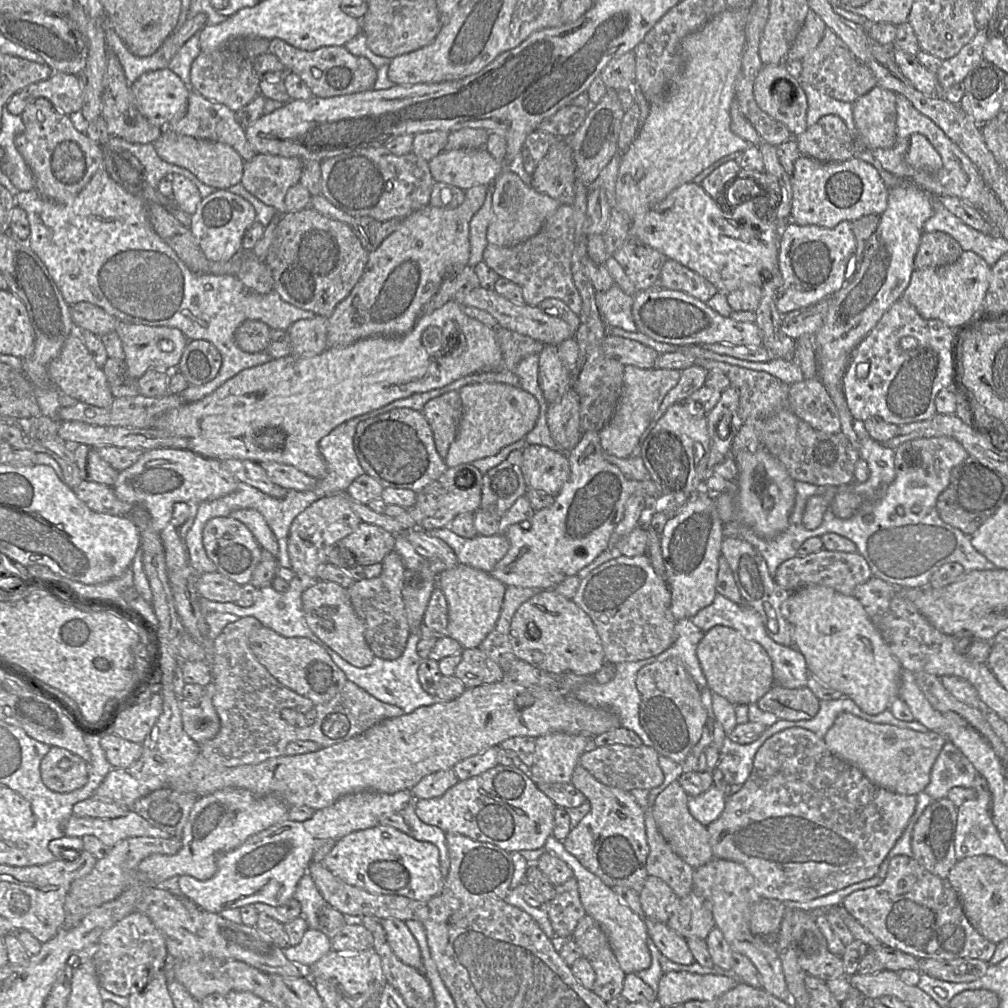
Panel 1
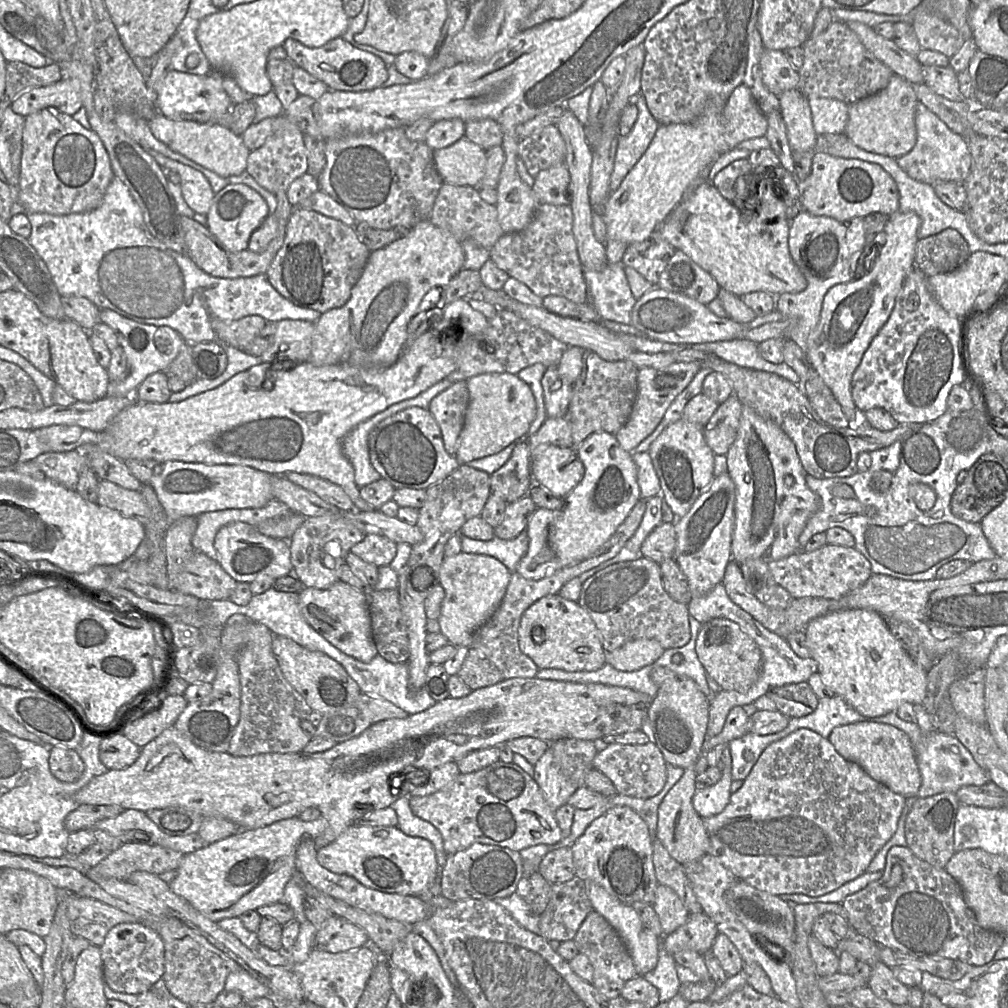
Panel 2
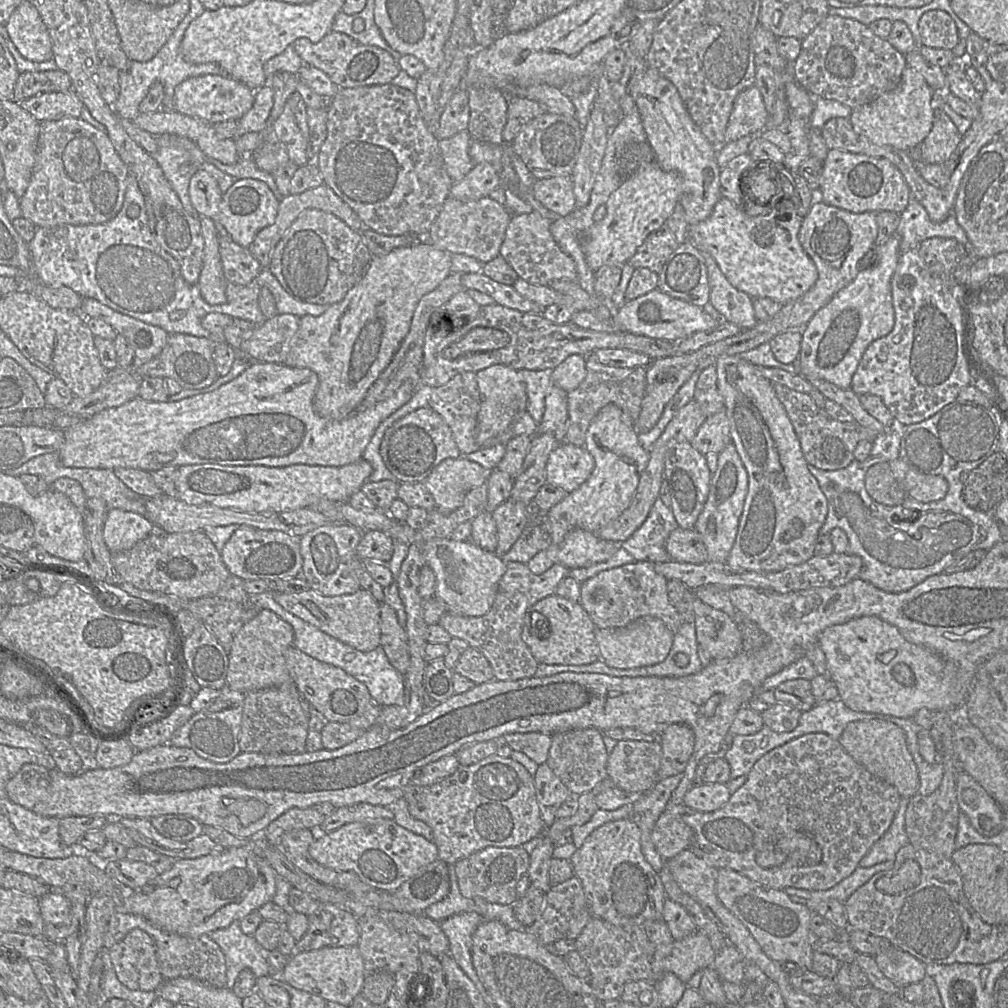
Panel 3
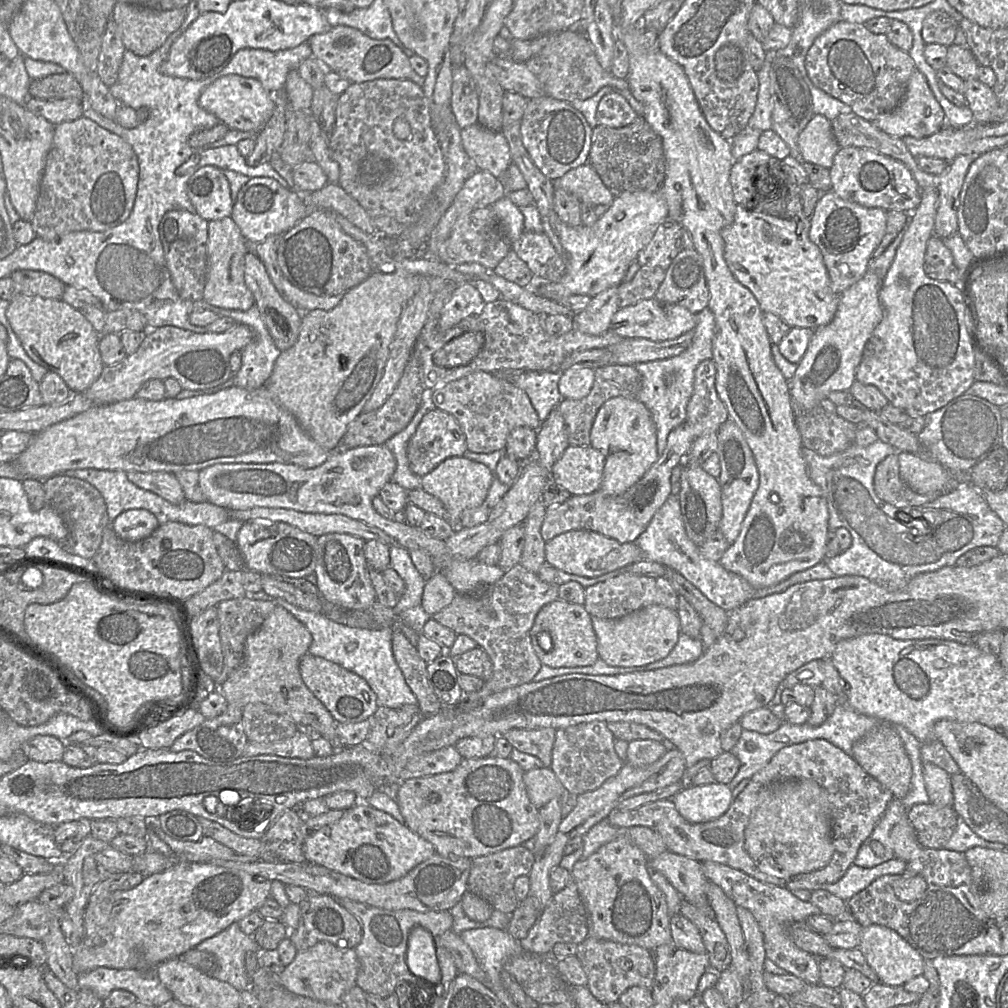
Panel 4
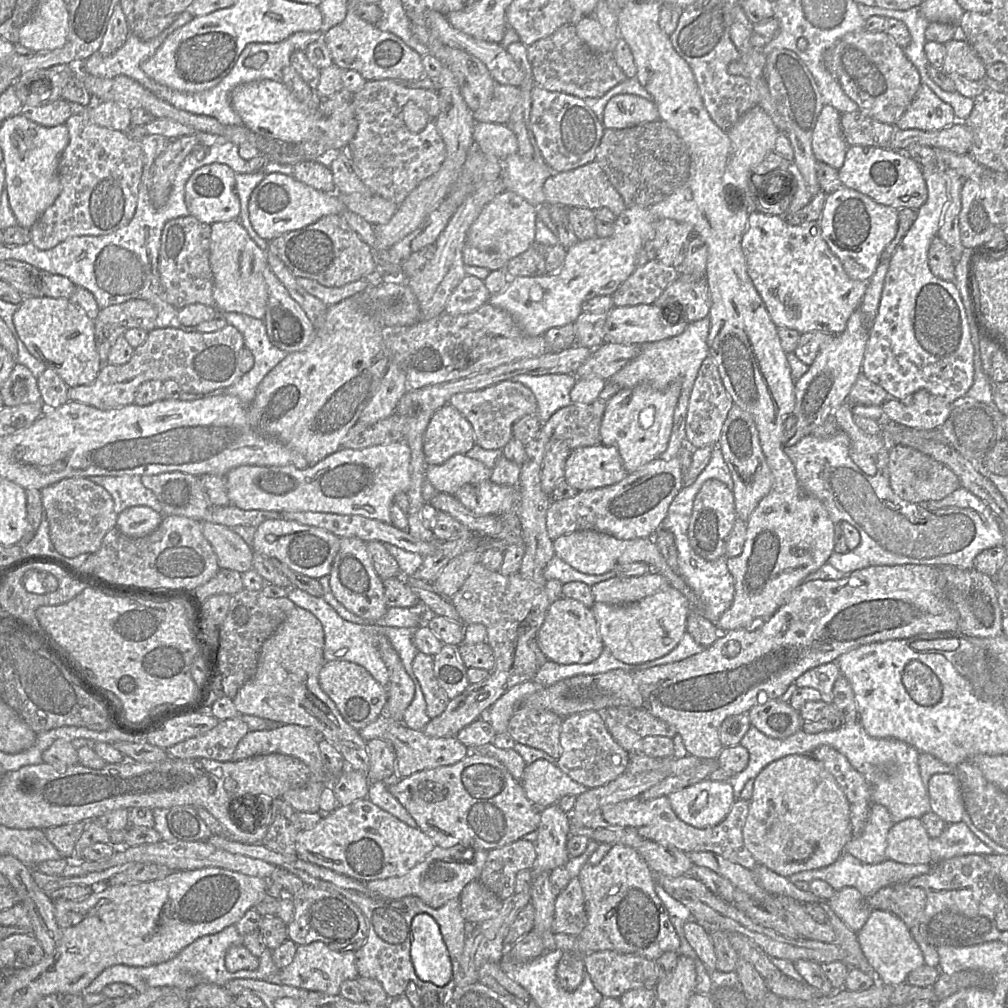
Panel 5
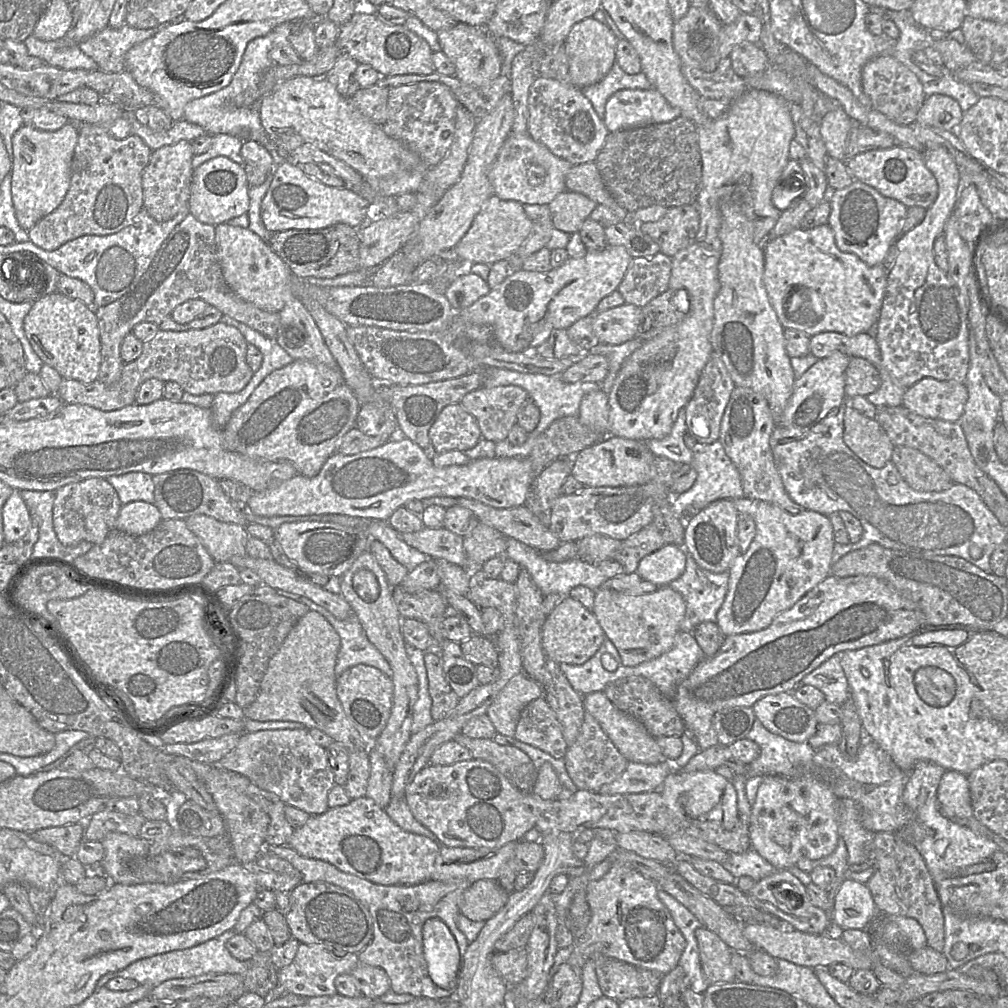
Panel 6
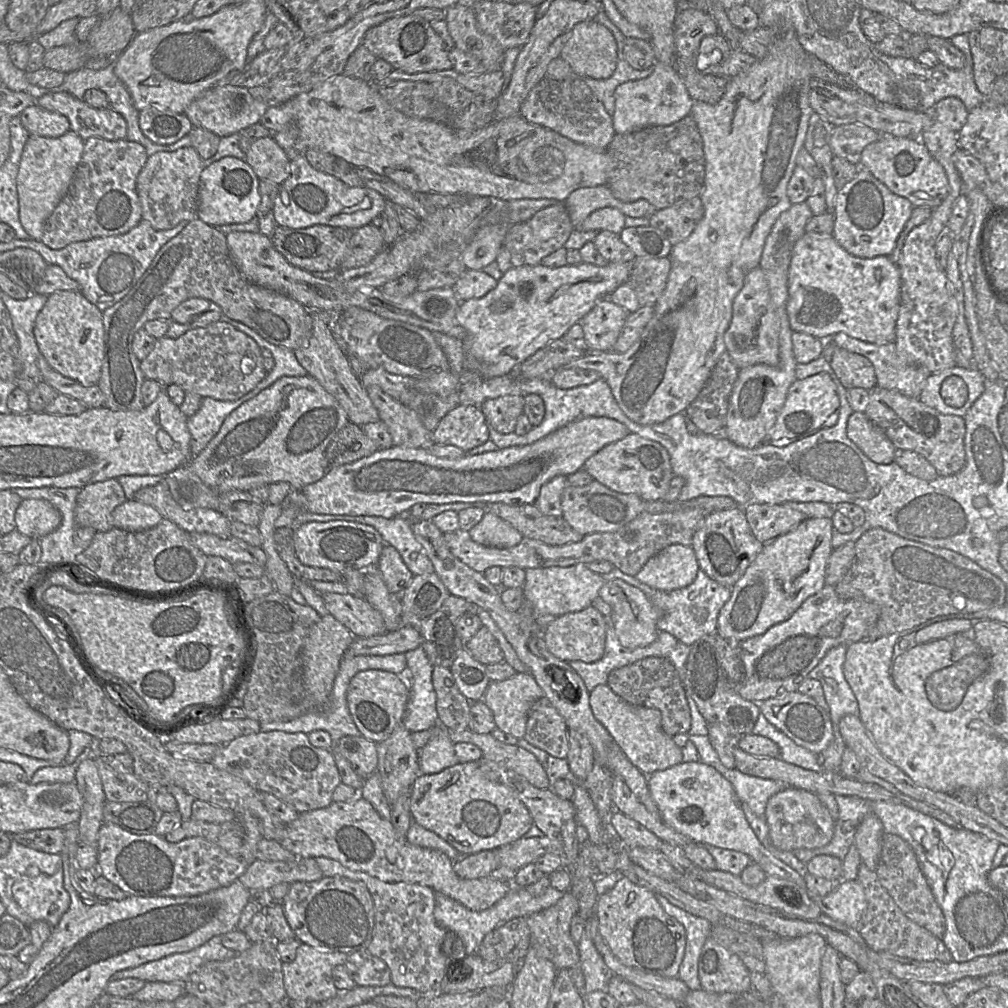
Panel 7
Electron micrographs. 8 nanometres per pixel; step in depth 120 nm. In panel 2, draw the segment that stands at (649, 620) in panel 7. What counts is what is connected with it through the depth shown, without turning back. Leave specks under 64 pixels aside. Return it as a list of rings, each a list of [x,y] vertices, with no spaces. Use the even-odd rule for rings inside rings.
[[[636,639],[621,647],[605,652],[606,662],[619,671],[631,672],[650,665],[664,652],[655,639]]]

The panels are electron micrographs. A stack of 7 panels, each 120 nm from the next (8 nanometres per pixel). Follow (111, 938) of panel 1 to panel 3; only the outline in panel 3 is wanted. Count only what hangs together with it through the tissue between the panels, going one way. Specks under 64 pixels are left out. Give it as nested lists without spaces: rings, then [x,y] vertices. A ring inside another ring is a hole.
[[[131,930],[121,941],[107,950],[107,956],[117,979],[131,990],[158,991],[164,981],[156,958],[155,942],[143,930]]]

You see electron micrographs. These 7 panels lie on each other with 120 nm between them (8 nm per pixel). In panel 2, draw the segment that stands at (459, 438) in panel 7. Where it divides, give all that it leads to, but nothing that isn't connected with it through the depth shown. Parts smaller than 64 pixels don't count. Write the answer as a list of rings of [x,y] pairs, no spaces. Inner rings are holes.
[[[410,407],[393,414],[377,424],[368,436],[369,458],[381,479],[388,481],[395,489],[424,489],[445,479],[460,464],[454,455],[444,448],[441,430],[428,409]]]

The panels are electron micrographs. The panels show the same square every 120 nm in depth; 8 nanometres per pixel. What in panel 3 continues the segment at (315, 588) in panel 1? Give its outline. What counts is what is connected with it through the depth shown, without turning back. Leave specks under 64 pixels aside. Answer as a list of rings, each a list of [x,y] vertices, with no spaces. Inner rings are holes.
[[[362,588],[352,594],[338,596],[324,596],[313,589],[296,593],[273,592],[273,596],[288,612],[359,651],[370,652],[380,645],[380,603]]]

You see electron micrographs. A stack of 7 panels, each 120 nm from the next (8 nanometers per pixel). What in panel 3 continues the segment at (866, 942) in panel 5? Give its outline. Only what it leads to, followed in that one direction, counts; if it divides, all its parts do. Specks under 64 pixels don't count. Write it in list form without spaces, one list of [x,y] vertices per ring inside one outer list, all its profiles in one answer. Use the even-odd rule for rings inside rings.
[[[891,946],[874,957],[880,971],[899,987],[922,982],[925,964],[898,947]]]

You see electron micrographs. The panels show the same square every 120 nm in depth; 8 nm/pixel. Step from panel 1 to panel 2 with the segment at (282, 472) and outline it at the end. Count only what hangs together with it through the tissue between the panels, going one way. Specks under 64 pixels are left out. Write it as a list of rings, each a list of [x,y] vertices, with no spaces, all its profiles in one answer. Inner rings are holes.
[[[288,472],[283,475],[290,482],[314,492],[321,499],[342,510],[356,510],[350,497],[338,485],[309,474]]]

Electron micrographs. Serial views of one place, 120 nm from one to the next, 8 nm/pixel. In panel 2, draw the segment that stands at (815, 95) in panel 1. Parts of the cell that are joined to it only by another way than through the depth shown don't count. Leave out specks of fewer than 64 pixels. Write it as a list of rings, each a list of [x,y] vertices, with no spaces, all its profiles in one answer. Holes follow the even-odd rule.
[[[807,96],[812,123],[817,135],[842,134],[848,121],[849,105],[826,97]]]

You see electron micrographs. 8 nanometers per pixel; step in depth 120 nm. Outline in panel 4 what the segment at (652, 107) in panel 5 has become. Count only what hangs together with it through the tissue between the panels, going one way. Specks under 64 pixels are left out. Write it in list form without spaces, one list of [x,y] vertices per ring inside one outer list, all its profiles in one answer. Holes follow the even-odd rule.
[[[611,92],[601,98],[596,117],[599,125],[621,128],[631,124],[639,116],[622,95]]]

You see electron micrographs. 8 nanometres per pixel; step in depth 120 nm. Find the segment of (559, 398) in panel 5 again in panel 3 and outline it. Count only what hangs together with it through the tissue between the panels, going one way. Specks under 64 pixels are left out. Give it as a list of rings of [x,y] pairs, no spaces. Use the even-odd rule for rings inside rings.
[[[551,369],[516,370],[523,380],[527,394],[527,409],[534,421],[539,424],[545,410],[545,398],[552,387]]]

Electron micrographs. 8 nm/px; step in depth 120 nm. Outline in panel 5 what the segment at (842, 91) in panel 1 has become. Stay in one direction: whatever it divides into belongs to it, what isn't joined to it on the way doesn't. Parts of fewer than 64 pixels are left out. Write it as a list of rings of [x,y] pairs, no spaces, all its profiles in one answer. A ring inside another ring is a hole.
[[[864,28],[847,33],[826,50],[823,60],[845,94],[857,103],[859,111],[881,123],[895,125],[921,85],[918,70],[884,31],[875,33]],[[875,43],[880,44],[879,50],[873,48]]]

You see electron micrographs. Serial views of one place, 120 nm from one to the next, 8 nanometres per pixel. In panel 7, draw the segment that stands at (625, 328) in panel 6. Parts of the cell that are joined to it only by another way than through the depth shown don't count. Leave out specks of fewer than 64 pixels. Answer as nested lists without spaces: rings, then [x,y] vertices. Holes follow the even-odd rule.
[[[609,297],[601,298],[579,322],[589,352],[612,351],[629,312],[613,303]]]

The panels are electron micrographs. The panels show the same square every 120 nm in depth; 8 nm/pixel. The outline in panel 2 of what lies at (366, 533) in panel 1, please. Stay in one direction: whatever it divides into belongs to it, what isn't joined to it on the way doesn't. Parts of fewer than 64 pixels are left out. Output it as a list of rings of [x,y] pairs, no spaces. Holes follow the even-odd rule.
[[[365,534],[350,552],[376,567],[389,566],[396,555],[396,543],[378,534]]]

